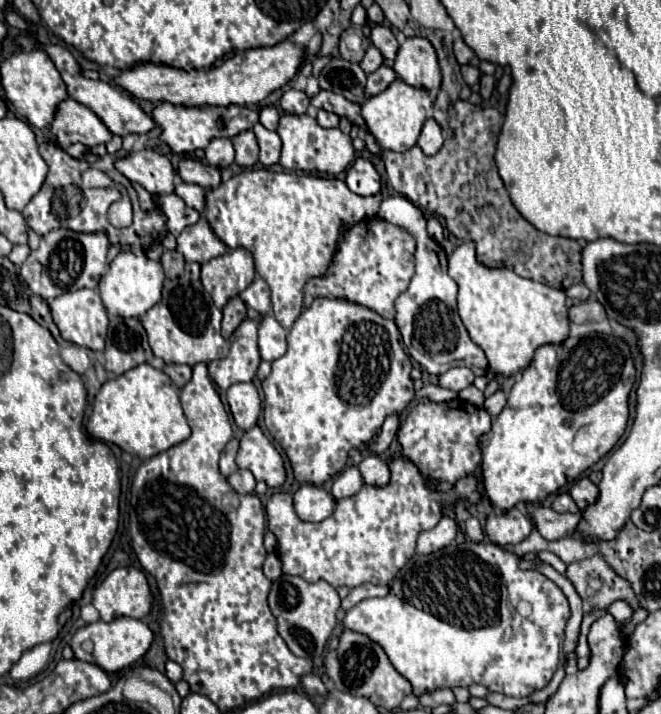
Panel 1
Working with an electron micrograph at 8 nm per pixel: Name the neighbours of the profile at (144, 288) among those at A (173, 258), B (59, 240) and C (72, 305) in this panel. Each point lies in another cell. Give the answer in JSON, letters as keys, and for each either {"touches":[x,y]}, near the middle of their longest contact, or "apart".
{"A":{"touches":[162,269]},"B":{"touches":[102,276]},"C":{"touches":[102,302]}}

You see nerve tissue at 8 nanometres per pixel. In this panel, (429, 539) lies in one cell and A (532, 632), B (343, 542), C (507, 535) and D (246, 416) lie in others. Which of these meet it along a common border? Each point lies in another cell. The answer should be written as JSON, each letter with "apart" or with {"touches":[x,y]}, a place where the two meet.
{"A":{"touches":[436,550]},"B":{"touches":[426,529]},"C":"apart","D":"apart"}

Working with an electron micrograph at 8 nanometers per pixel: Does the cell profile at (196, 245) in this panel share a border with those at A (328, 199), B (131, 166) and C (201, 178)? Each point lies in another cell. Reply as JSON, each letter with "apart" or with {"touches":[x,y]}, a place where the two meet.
{"A":{"touches":[214,232]},"B":"apart","C":"apart"}

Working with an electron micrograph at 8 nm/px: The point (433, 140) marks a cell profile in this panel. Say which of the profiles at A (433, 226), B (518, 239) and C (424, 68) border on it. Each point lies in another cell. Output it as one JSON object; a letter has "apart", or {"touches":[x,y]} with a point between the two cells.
{"A":"apart","B":{"touches":[436,152]},"C":"apart"}

